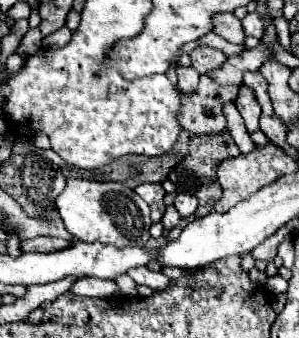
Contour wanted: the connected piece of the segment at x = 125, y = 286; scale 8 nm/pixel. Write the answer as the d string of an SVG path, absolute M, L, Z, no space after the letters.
M127 274L125 276L117 276L117 280L115 280L115 284L119 286L119 290L121 290L121 294L125 294L125 296L135 296L137 292L135 292L135 282L133 282L133 278L129 278Z

